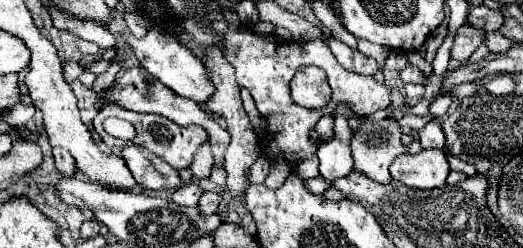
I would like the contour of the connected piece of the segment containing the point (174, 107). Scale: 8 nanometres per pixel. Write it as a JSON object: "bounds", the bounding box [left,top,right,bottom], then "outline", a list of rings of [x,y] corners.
{"bounds":[106,66,231,166],"outline":[[[132,66],[130,70],[126,70],[126,74],[122,78],[118,78],[112,88],[110,94],[106,96],[112,102],[118,102],[120,106],[128,108],[128,110],[136,110],[136,112],[148,112],[148,114],[160,114],[166,116],[170,120],[174,120],[180,126],[190,126],[190,124],[198,124],[206,130],[208,140],[210,140],[210,148],[212,148],[212,156],[214,156],[214,164],[216,166],[224,166],[224,151],[227,149],[231,137],[227,130],[224,130],[216,118],[212,118],[206,110],[202,110],[194,100],[186,100],[180,98],[178,94],[174,94],[168,86],[162,86],[162,82],[158,82],[156,78],[146,80],[142,66]]]}

